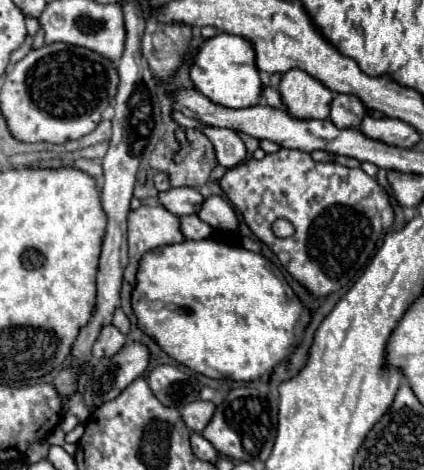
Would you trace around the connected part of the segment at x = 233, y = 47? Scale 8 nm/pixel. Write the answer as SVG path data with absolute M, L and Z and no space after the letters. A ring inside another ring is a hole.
M220 32L214 38L208 38L200 44L192 64L190 64L190 78L194 88L210 98L214 104L226 108L248 108L258 104L258 96L262 90L262 82L258 76L258 68L254 64L254 48L248 40Z

